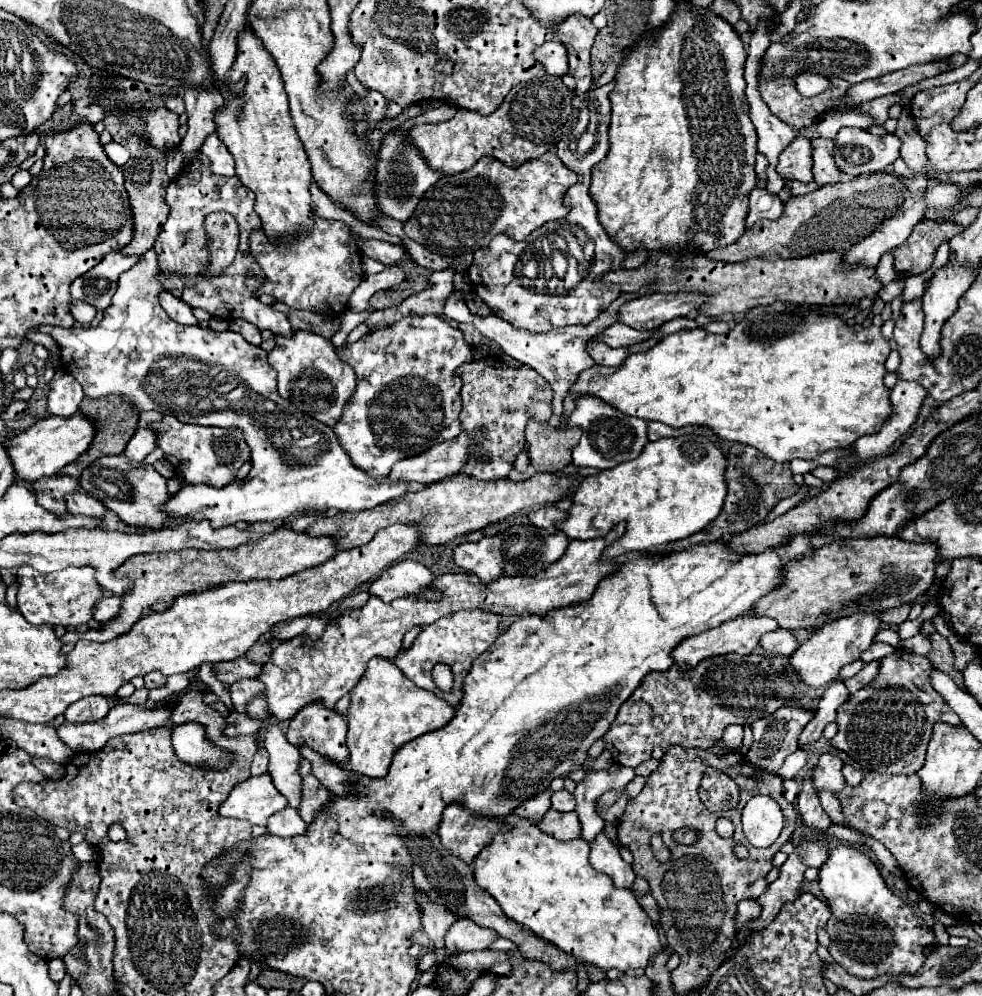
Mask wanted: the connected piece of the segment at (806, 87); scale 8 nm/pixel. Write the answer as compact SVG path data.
M811 72L799 74L797 80L795 80L795 84L797 84L797 90L799 90L801 96L817 96L817 94L825 92L831 86L831 82L827 78L811 74Z

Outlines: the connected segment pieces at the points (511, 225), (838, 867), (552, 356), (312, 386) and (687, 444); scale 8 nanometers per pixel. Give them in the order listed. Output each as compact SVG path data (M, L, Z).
M545 152L543 156L535 160L527 160L519 168L505 166L503 162L495 158L483 158L473 168L455 174L455 176L443 176L433 188L425 192L425 196L419 202L419 208L413 212L415 216L405 224L405 234L425 246L427 250L443 256L459 256L465 252L477 252L479 248L485 248L493 236L505 232L513 236L515 240L525 240L533 230L543 226L549 220L563 218L569 208L563 204L563 194L567 188L571 188L577 180L577 174L567 168L555 152Z
M839 844L829 854L827 862L819 868L819 888L831 908L831 918L825 926L831 944L829 952L837 964L841 964L851 976L873 980L879 976L903 976L903 974L915 974L931 954L935 946L933 930L915 914L915 910L905 904L901 898L897 898L881 878L877 866L871 862L867 854L863 854L859 848L849 844Z
M641 288L639 294L637 294L637 292L631 292L631 294L619 296L605 312L601 312L601 314L597 316L597 320L593 320L593 322L587 324L587 326L569 326L569 328L551 330L551 332L545 332L545 334L533 334L533 332L529 332L529 330L515 328L515 326L511 326L511 324L505 324L505 320L501 320L501 318L495 316L495 314L489 314L489 316L477 316L477 314L473 314L473 312L467 308L467 304L465 304L465 300L463 300L463 296L461 296L459 290L453 290L451 296L445 300L445 304L443 304L443 314L445 314L449 320L455 320L457 324L471 324L471 326L475 326L483 336L487 336L489 340L495 340L505 354L509 354L511 358L515 358L515 360L519 360L519 362L523 362L523 364L527 364L527 366L531 366L531 368L535 368L535 370L551 384L551 388L553 388L553 402L551 402L553 416L551 416L551 418L559 422L559 418L563 416L563 400L565 400L565 394L569 394L569 388L575 384L575 380L577 380L577 376L581 374L581 370L595 366L593 358L585 352L585 342L587 342L589 338L597 336L599 332L603 332L609 324L617 322L617 312L619 312L619 308L621 308L625 302L629 302L631 298L643 296L645 292L647 292L647 288Z
M297 330L291 338L275 336L275 342L275 348L269 352L269 364L277 370L281 398L301 408L301 412L309 412L309 416L323 424L335 426L357 386L353 368L337 356L329 340L307 330Z
M685 434L649 442L639 458L587 476L573 496L569 516L557 522L557 528L563 530L569 540L587 540L605 536L613 526L625 520L625 534L603 550L605 558L657 550L707 528L721 514L727 494L723 480L725 466L725 454L705 436Z

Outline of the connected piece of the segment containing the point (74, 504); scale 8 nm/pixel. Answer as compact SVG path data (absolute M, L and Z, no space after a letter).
M77 492L77 496L69 496L67 508L71 514L83 514L83 516L91 516L95 520L101 520L107 514L105 504L101 504L101 500L93 498L85 492Z

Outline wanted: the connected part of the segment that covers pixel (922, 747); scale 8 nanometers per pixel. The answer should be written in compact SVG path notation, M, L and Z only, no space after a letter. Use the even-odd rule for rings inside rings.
M903 648L885 656L875 680L851 694L837 710L839 732L831 744L847 752L863 770L877 770L881 774L913 774L921 770L933 724L961 724L959 716L931 686L931 672L933 662L927 656Z

